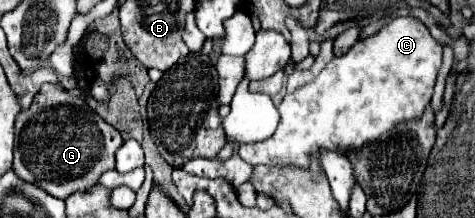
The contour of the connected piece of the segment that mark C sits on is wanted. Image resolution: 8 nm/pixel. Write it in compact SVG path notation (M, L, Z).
M399 16L393 18L387 26L383 26L373 36L355 42L347 54L335 56L317 76L315 80L299 86L295 92L285 94L281 104L277 106L281 114L281 122L275 134L261 142L243 144L239 148L239 156L251 166L295 166L307 170L311 160L321 160L319 150L347 154L351 150L361 150L365 144L375 144L387 132L391 132L397 124L417 120L423 116L423 110L431 102L433 88L437 82L437 74L443 60L443 46L431 36L429 28L417 20L415 16Z

